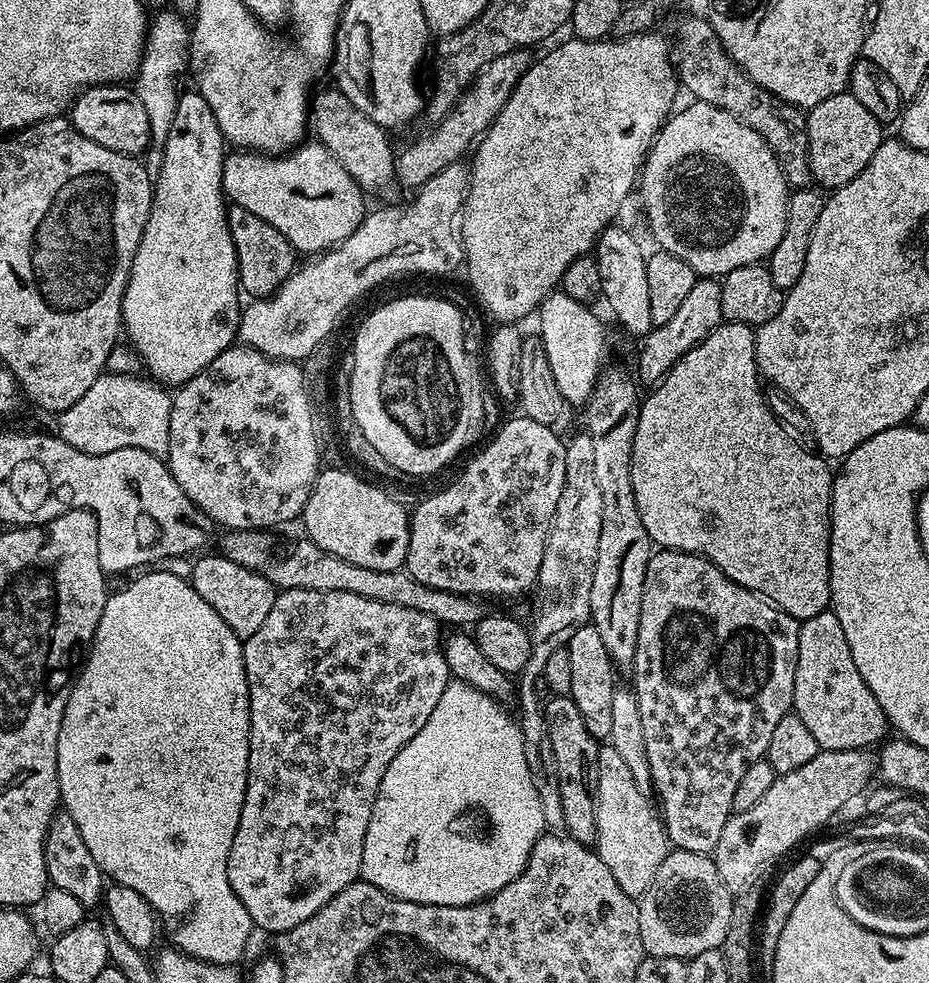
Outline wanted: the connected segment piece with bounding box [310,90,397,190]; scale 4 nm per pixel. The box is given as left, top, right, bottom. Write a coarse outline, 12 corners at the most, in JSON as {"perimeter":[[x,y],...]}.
{"perimeter":[[338,90],[310,100],[315,139],[361,189],[393,183],[389,133]]}

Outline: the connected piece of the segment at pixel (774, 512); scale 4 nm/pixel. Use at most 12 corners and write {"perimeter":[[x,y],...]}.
{"perimeter":[[721,322],[643,397],[653,545],[801,622],[829,607],[833,469]]}

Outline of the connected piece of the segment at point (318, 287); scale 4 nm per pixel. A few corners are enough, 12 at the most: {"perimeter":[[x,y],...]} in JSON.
{"perimeter":[[470,168],[376,208],[240,314],[238,340],[307,361],[367,288],[460,268]]}

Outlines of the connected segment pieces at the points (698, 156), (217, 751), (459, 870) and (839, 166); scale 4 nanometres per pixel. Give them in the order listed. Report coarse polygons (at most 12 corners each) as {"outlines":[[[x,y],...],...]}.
{"outlines":[[[692,102],[638,177],[700,278],[767,261],[790,189],[734,114]],[[172,572],[109,595],[60,802],[236,966],[244,646]],[[449,683],[386,766],[360,875],[466,906],[545,831],[520,725]],[[845,90],[806,116],[821,189],[846,186],[874,158],[879,120]]]}

